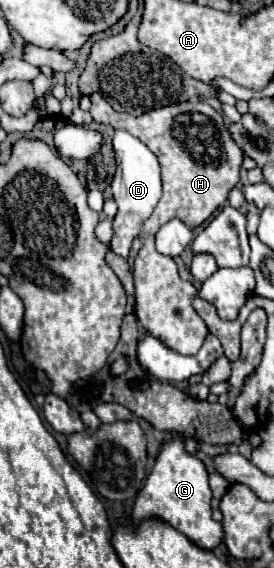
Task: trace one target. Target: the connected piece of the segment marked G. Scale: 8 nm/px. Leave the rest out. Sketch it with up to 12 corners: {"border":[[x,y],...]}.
{"border":[[174,437],[160,445],[132,521],[160,517],[214,549],[208,471]]}

